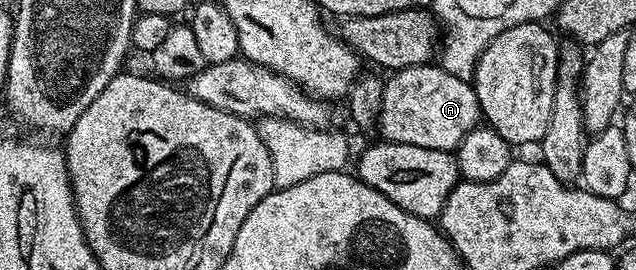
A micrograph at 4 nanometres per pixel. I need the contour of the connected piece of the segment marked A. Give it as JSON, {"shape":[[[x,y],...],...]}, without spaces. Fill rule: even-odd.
{"shape":[[[440,64],[398,69],[390,77],[393,78],[385,81],[379,122],[379,130],[385,141],[447,153],[457,150],[465,136],[482,124],[479,99],[472,84],[451,75]]]}

